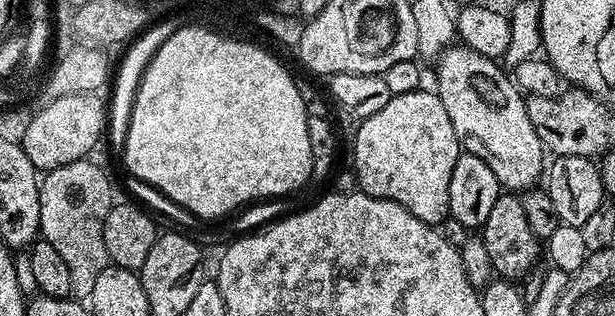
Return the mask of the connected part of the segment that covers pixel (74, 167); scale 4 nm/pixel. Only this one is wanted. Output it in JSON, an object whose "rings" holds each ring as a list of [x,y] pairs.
{"rings":[[[87,158],[84,160],[77,160],[76,162],[68,162],[64,166],[60,166],[56,170],[45,173],[41,177],[38,185],[39,192],[39,214],[40,214],[40,236],[41,239],[52,242],[52,246],[64,257],[64,263],[67,264],[68,270],[72,277],[72,293],[78,298],[88,298],[92,294],[92,286],[96,286],[96,278],[100,278],[100,270],[104,270],[108,266],[110,255],[104,246],[104,218],[108,218],[110,209],[112,207],[112,199],[110,200],[110,180],[106,177],[106,172],[98,164],[93,164],[93,159]]]}

